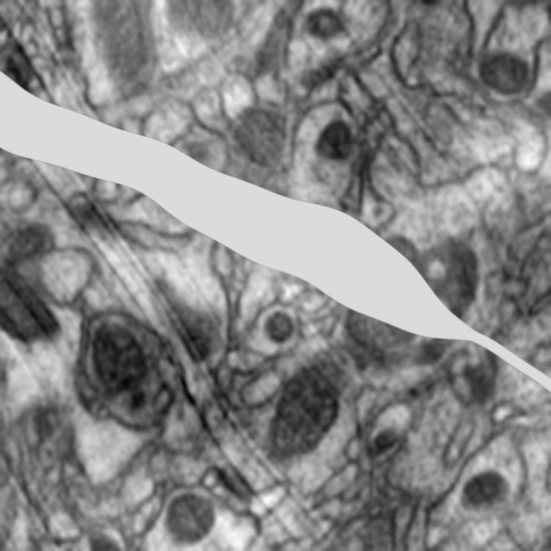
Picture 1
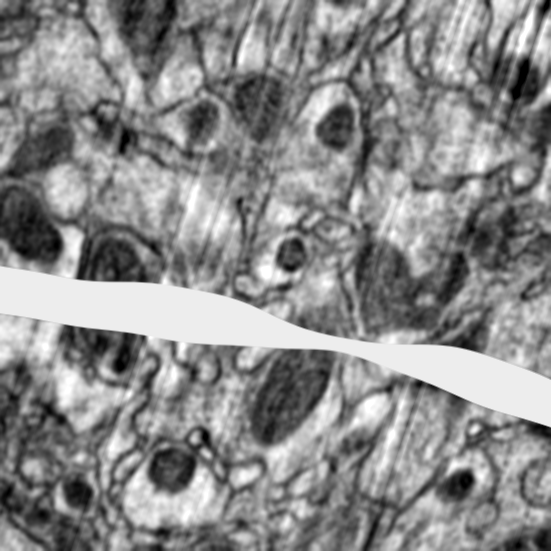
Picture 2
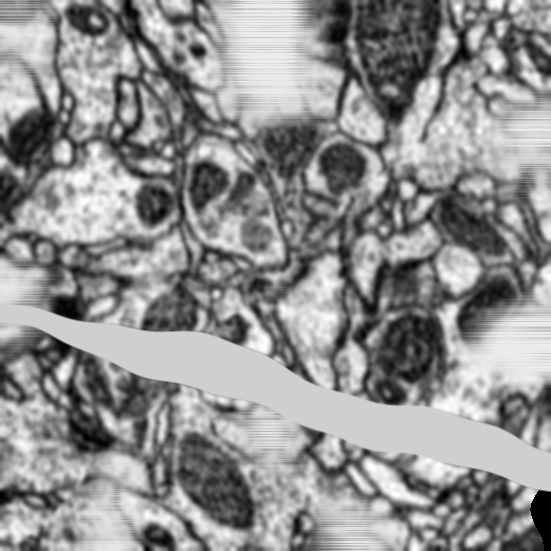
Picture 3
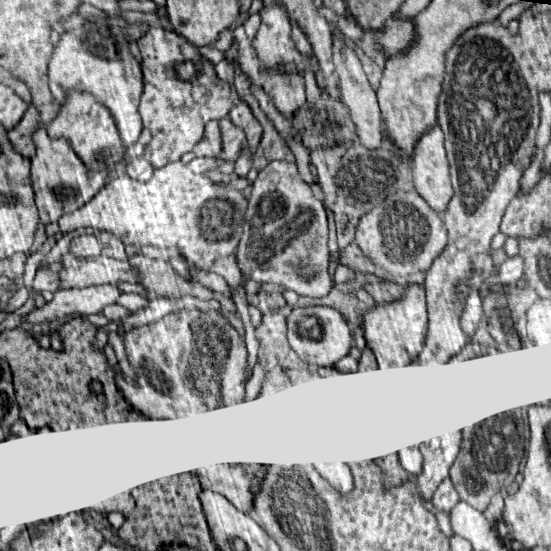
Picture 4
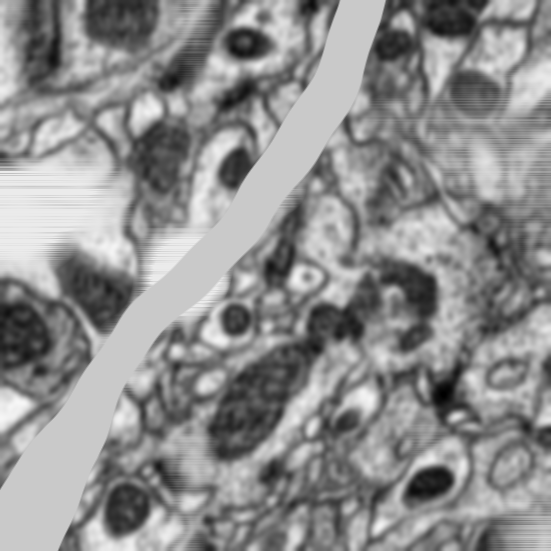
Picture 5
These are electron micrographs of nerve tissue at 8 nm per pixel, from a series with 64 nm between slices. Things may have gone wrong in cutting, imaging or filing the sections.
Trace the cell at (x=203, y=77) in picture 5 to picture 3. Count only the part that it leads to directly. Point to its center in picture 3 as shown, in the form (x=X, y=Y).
(x=186, y=49)

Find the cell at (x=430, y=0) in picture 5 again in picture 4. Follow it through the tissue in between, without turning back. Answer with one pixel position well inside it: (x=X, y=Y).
(x=95, y=61)

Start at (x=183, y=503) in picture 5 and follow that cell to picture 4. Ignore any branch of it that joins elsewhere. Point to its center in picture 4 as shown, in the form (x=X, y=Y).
(x=251, y=550)

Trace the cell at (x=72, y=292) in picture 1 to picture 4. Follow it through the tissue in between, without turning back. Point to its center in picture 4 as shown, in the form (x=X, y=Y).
(x=550, y=328)

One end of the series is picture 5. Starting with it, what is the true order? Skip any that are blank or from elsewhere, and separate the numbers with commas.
5, 1, 2, 3, 4

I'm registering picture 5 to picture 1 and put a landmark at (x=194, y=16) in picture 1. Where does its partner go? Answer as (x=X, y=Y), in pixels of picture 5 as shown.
(x=117, y=19)

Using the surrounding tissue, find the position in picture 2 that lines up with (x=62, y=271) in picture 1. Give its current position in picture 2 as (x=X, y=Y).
(x=73, y=182)

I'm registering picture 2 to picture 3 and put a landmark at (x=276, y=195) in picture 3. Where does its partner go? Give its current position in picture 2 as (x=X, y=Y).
(x=272, y=152)

